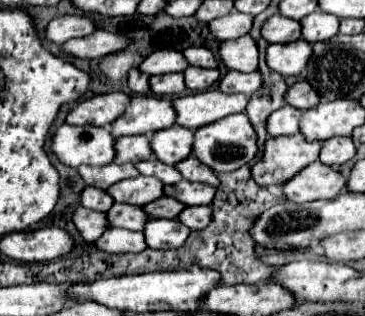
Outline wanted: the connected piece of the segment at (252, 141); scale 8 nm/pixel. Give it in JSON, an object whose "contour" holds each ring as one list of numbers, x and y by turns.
{"contour":[[245,113,229,115,225,119,219,119,215,123,209,123,205,127,199,127,195,131,195,143,193,143,193,155,211,167,215,173,223,171,235,171,247,163,251,163,257,157,257,133,253,125,249,123,249,117]]}

